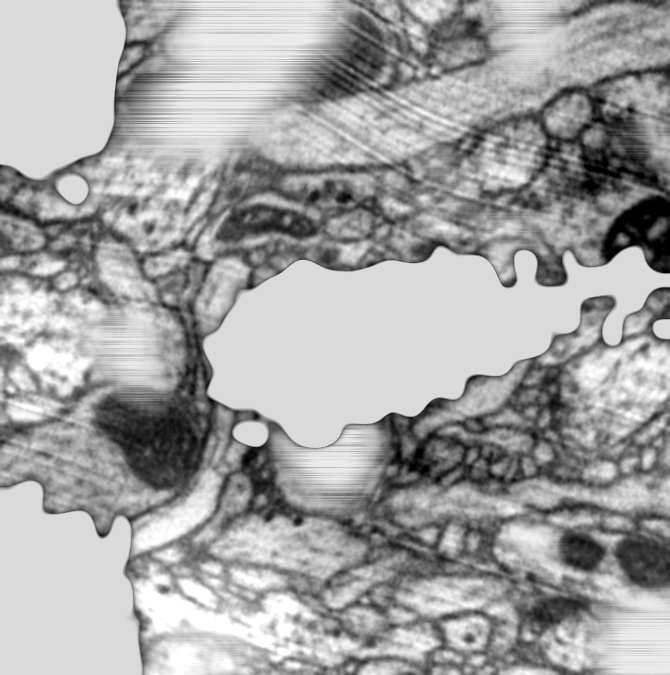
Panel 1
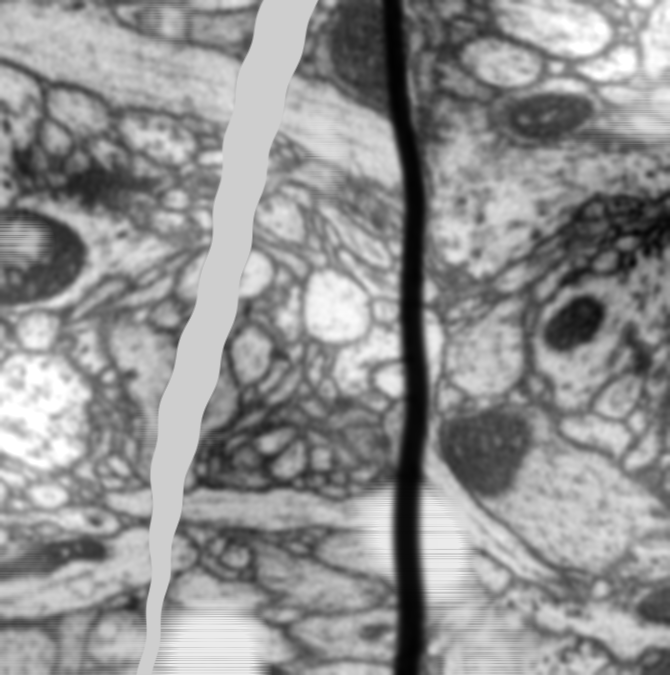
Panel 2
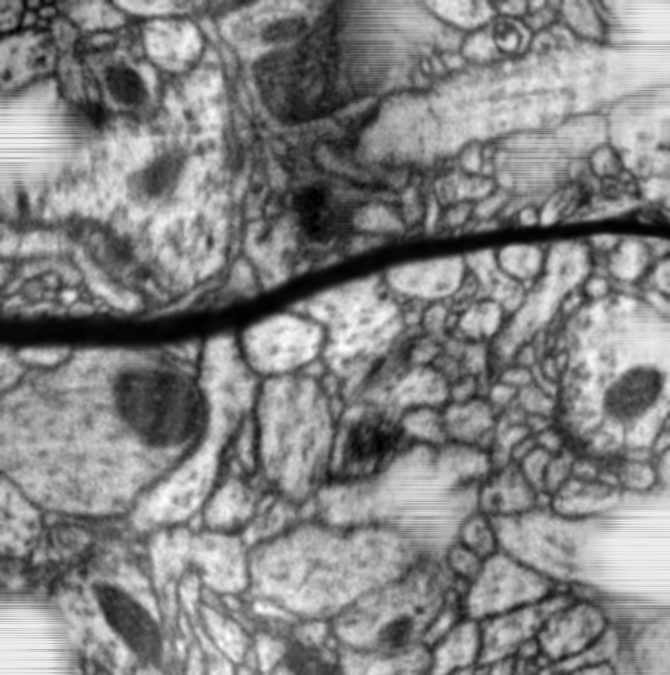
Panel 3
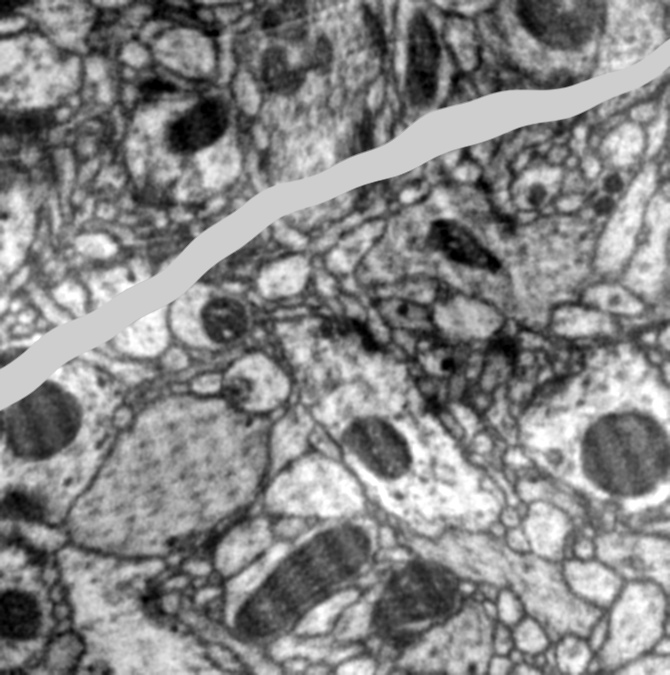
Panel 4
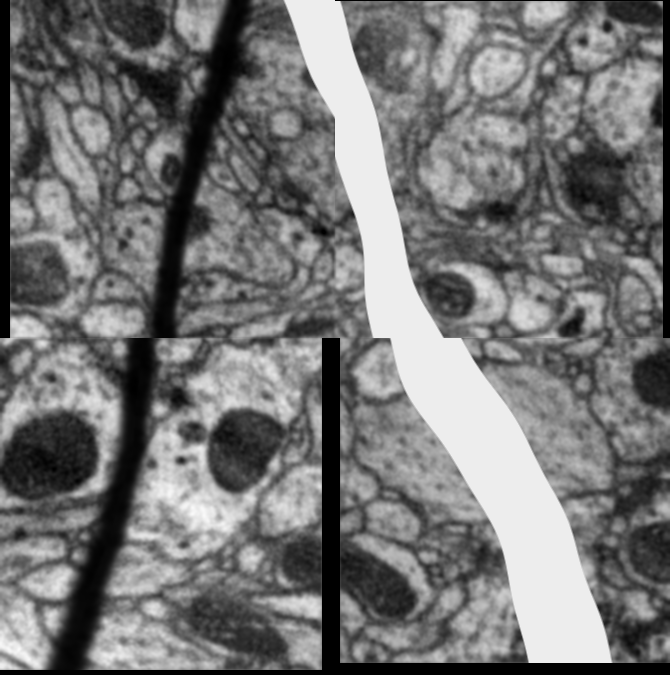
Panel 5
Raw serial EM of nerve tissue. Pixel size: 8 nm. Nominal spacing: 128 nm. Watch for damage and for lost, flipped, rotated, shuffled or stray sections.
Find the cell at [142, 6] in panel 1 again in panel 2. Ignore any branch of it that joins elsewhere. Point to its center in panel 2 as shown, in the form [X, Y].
[568, 28]

